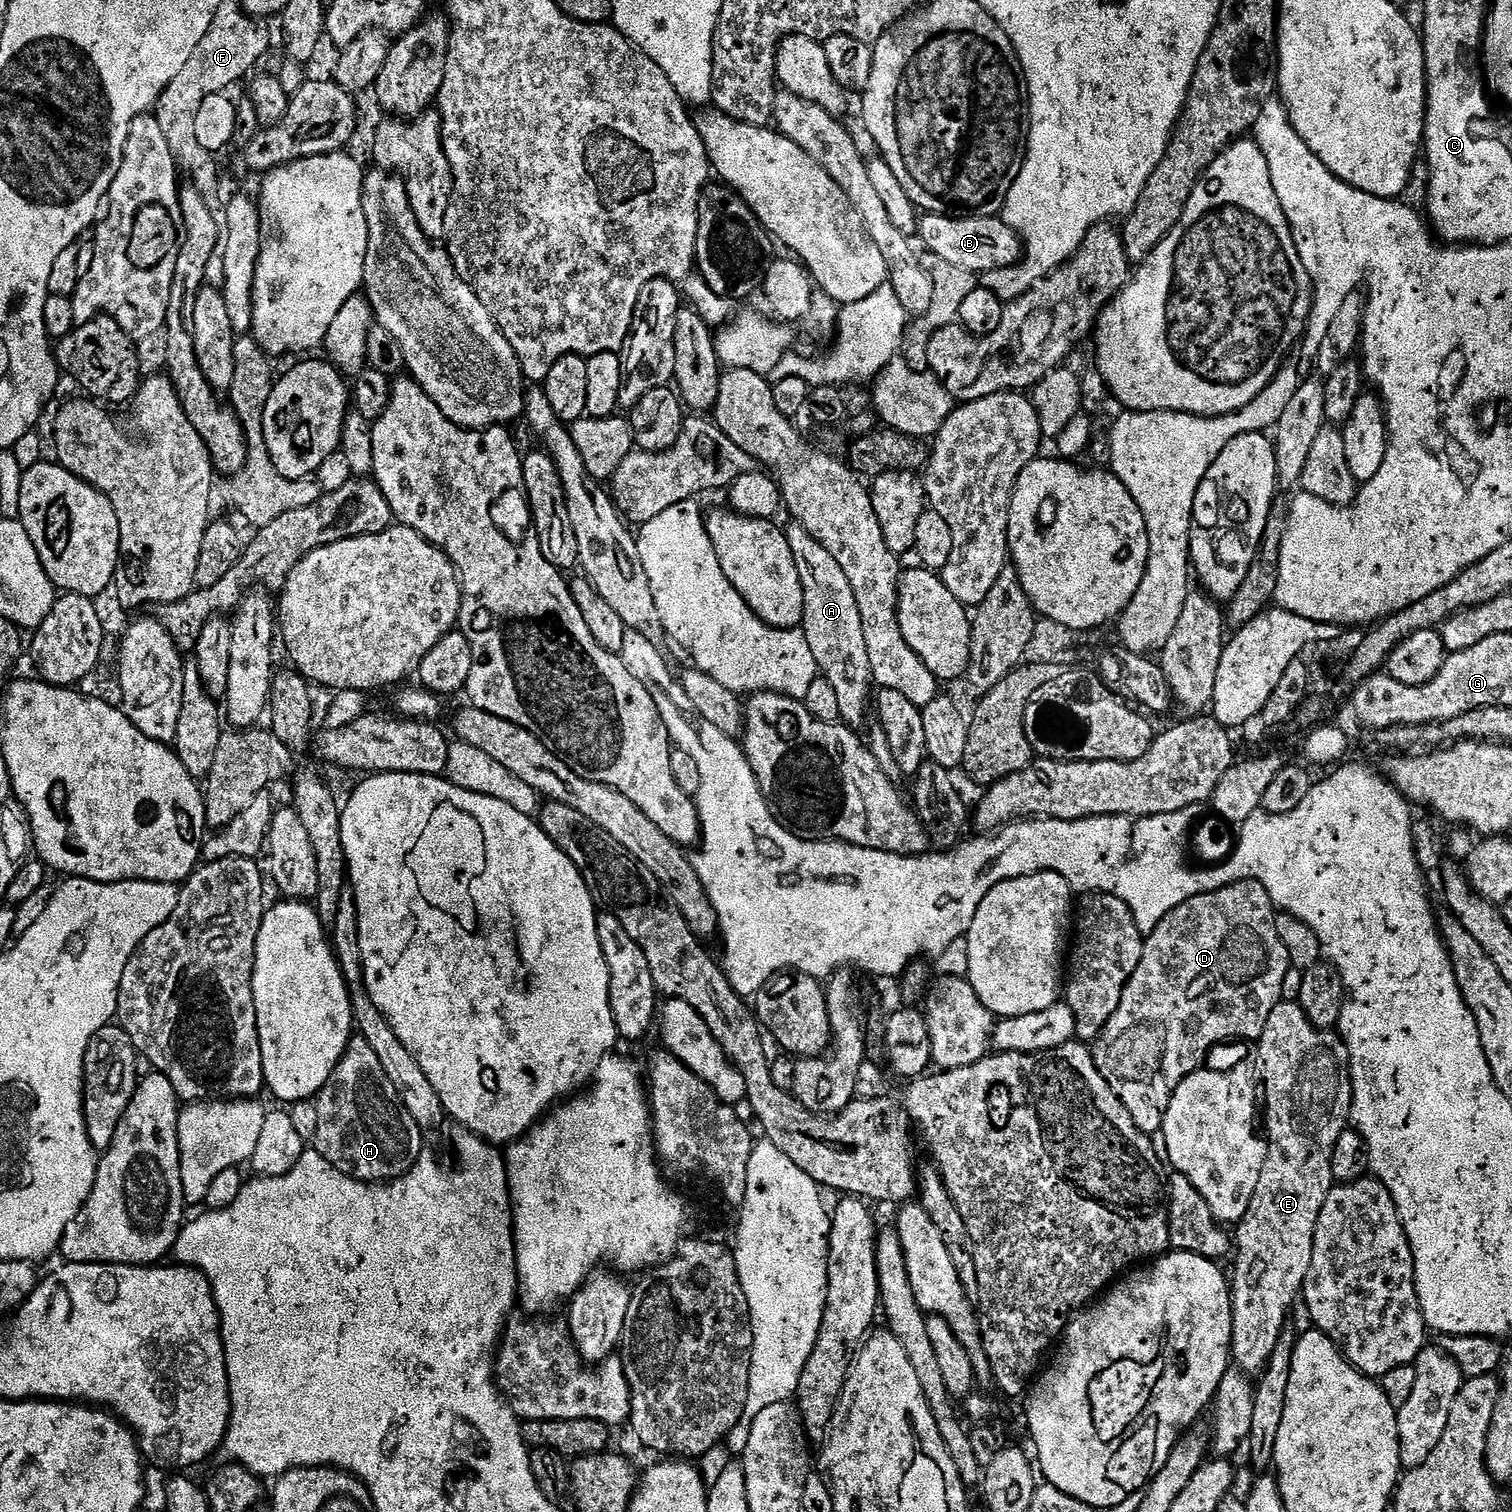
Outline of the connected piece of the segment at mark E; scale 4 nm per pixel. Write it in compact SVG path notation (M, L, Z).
M1281 1002L1274 1006L1274 1010L1270 1014L1270 1018L1266 1022L1266 1026L1264 1027L1264 1032L1260 1036L1258 1041L1258 1047L1260 1047L1260 1068L1258 1064L1258 1072L1264 1075L1264 1084L1262 1080L1262 1104L1268 1107L1268 1136L1266 1135L1268 1153L1266 1154L1266 1162L1262 1166L1262 1170L1260 1171L1260 1177L1258 1178L1258 1182L1256 1183L1256 1189L1254 1190L1254 1198L1250 1202L1250 1206L1246 1210L1246 1214L1244 1215L1243 1220L1240 1221L1238 1227L1234 1232L1234 1256L1236 1252L1236 1269L1233 1272L1230 1272L1230 1287L1232 1289L1232 1354L1231 1359L1234 1361L1235 1367L1236 1364L1241 1368L1244 1372L1256 1372L1255 1374L1263 1373L1264 1367L1268 1364L1268 1359L1272 1357L1274 1354L1274 1346L1278 1345L1279 1336L1282 1334L1286 1323L1289 1321L1288 1311L1292 1308L1292 1303L1297 1303L1298 1297L1301 1295L1302 1289L1304 1287L1304 1279L1306 1278L1306 1274L1310 1270L1310 1258L1314 1254L1314 1230L1318 1226L1318 1214L1322 1214L1322 1206L1326 1202L1326 1198L1330 1194L1330 1190L1334 1186L1334 1181L1332 1178L1332 1171L1330 1170L1330 1154L1334 1150L1334 1142L1338 1142L1338 1134L1342 1134L1345 1128L1349 1127L1350 1117L1352 1115L1352 1075L1350 1074L1350 1070L1348 1069L1348 1048L1344 1045L1344 1040L1340 1037L1339 1031L1336 1030L1321 1030L1316 1028L1310 1022L1310 1018L1306 1018L1306 1014L1302 1009L1300 1009L1299 1003L1296 1002Z

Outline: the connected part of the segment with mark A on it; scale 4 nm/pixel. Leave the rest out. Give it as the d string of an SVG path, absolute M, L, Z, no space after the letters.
M792 522L787 525L786 531L790 550L794 554L794 566L798 566L798 578L802 578L804 591L804 619L802 631L806 642L810 642L810 651L814 654L814 662L819 675L834 686L838 697L840 720L849 726L857 726L870 716L870 701L874 696L874 681L870 670L870 654L866 650L866 634L862 634L862 614L858 614L858 598L854 598L854 590L850 590L850 581L842 566L838 566L834 554L822 546L801 524Z

